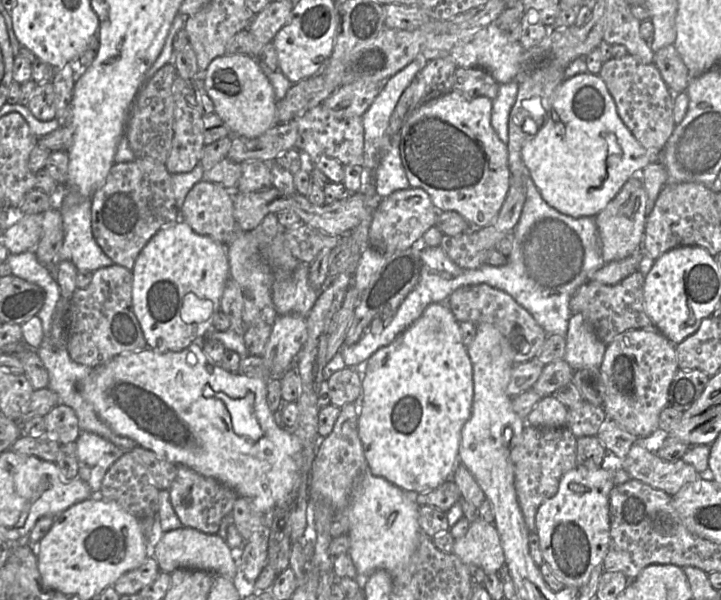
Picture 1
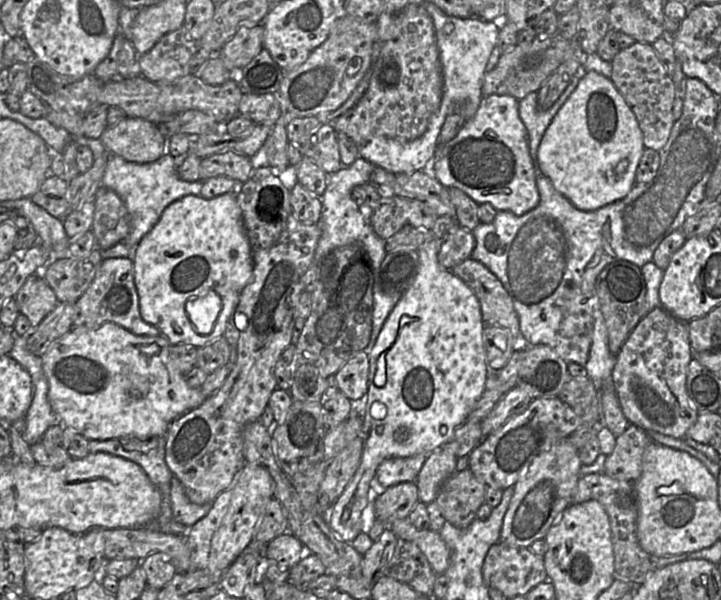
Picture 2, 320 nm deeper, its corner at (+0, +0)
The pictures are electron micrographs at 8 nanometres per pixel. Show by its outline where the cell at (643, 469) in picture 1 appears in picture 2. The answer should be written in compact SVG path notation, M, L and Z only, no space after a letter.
M630 424L616 439L616 445L606 458L604 473L611 478L635 481L642 472L642 456L653 440L648 433Z

